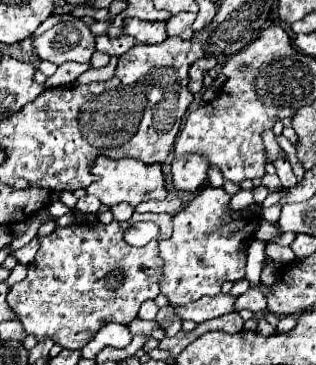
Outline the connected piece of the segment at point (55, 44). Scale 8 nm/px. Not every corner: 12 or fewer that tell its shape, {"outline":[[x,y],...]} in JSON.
{"outline":[[82,20],[34,38],[42,60],[86,64],[96,50]]}

